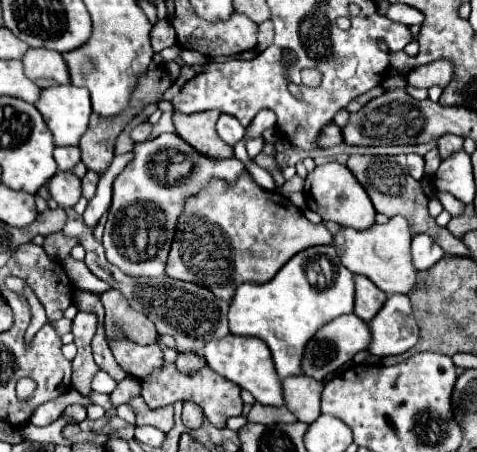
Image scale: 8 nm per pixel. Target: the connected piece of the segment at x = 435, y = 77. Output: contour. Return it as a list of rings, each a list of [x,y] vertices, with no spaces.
[[[435,61],[431,65],[421,65],[413,71],[409,71],[407,75],[407,83],[413,87],[423,87],[429,89],[433,85],[439,87],[447,87],[447,83],[451,81],[451,65],[447,65],[447,61]]]

